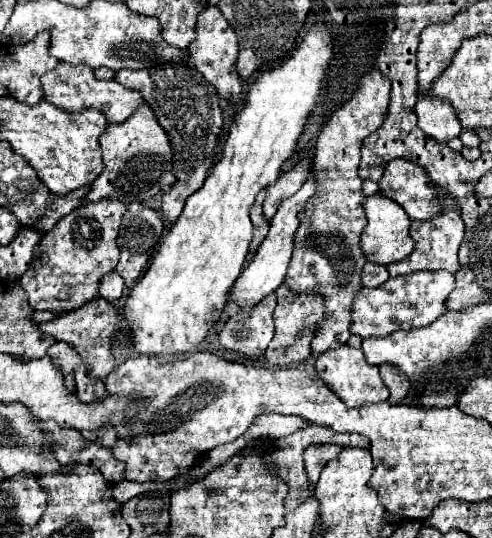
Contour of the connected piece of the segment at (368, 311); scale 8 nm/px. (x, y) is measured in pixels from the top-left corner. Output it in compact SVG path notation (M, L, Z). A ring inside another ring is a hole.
M420 271L404 277L390 277L376 289L364 287L352 305L350 331L360 337L386 337L398 329L426 327L446 311L446 297L454 289L454 283L452 273Z

